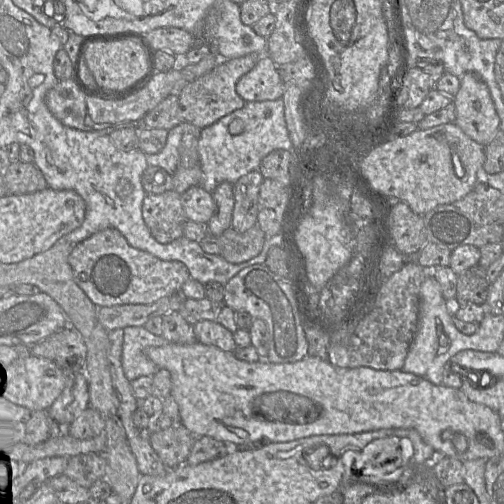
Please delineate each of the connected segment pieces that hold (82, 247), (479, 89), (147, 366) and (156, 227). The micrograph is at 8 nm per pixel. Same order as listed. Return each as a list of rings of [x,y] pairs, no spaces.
[[[115,228],[104,229],[75,244],[68,262],[76,284],[97,307],[152,304],[163,297],[180,293],[182,285],[190,278],[182,262],[163,261],[133,248]]]
[[[474,73],[464,74],[453,103],[455,123],[475,142],[488,145],[500,130],[500,119],[487,85]]]
[[[143,326],[126,327],[123,331],[122,367],[127,379],[132,381],[142,376],[154,376],[159,368],[145,355],[145,349],[161,347],[168,342]]]
[[[174,190],[161,194],[147,194],[142,204],[143,220],[151,235],[161,244],[170,243],[183,236],[187,220],[181,195]]]

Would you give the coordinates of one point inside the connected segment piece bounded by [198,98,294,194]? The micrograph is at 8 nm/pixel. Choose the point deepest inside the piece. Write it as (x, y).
(223, 157)

